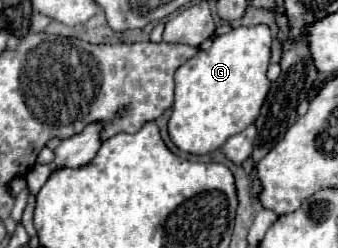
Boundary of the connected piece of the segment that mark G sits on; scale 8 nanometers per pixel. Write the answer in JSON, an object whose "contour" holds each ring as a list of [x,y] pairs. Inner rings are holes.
{"contour":[[[267,25],[235,27],[227,35],[215,37],[213,45],[207,51],[199,49],[195,57],[191,57],[175,71],[175,103],[169,119],[169,135],[181,151],[191,155],[207,155],[219,149],[229,137],[247,129],[257,119],[259,109],[271,85],[267,79],[267,67],[271,57],[269,47],[271,47],[271,31]]]}

